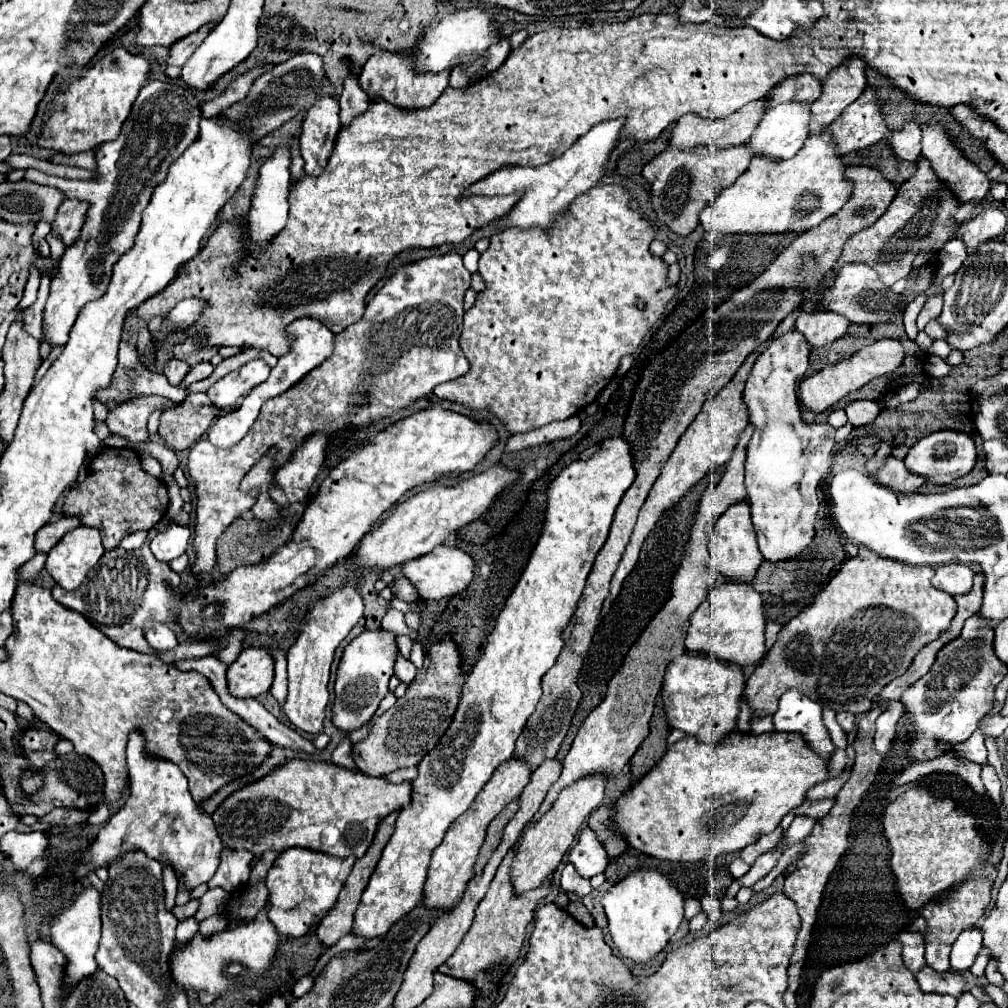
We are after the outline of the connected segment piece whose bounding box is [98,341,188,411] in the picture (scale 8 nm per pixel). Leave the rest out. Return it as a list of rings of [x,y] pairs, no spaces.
[[[120,343],[120,355],[118,355],[118,367],[112,377],[112,387],[108,391],[100,391],[98,401],[108,409],[114,411],[118,405],[128,403],[138,397],[150,397],[160,395],[174,403],[182,403],[186,397],[186,387],[178,385],[172,387],[168,379],[160,373],[148,373],[140,371],[140,363],[136,361],[136,347],[130,343]]]

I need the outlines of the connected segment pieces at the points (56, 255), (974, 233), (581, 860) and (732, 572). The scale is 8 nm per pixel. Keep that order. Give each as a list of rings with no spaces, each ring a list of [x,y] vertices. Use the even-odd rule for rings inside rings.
[[[50,233],[46,239],[48,239],[48,243],[50,243],[51,259],[54,261],[60,261],[60,257],[62,257],[62,253],[64,253],[66,245],[64,245],[64,243],[62,243],[62,239],[60,239],[60,237],[56,237],[54,233]]]
[[[984,207],[974,219],[958,227],[956,239],[960,239],[966,247],[976,247],[984,241],[1000,237],[1004,229],[1006,229],[1006,213],[998,207]]]
[[[586,827],[580,833],[578,843],[574,845],[574,849],[568,855],[568,863],[572,863],[576,873],[584,879],[592,879],[594,875],[606,871],[608,857],[604,855],[604,847],[600,845],[600,841],[596,839],[592,829]]]
[[[736,503],[732,505],[716,523],[716,549],[712,551],[712,557],[716,559],[716,571],[718,575],[726,577],[732,583],[752,583],[756,579],[756,571],[760,563],[764,561],[758,547],[756,547],[756,535],[754,527],[748,519],[748,503]]]

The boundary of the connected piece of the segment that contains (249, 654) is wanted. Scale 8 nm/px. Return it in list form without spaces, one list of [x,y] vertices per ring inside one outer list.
[[[246,647],[226,671],[228,689],[234,697],[258,697],[266,693],[274,679],[274,659],[262,647]]]

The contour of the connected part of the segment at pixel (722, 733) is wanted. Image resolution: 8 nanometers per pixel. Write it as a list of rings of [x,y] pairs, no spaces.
[[[684,653],[668,665],[662,685],[668,723],[672,729],[680,729],[698,741],[720,743],[738,727],[742,691],[744,673],[734,663],[720,663],[718,659],[708,659],[708,655]]]

